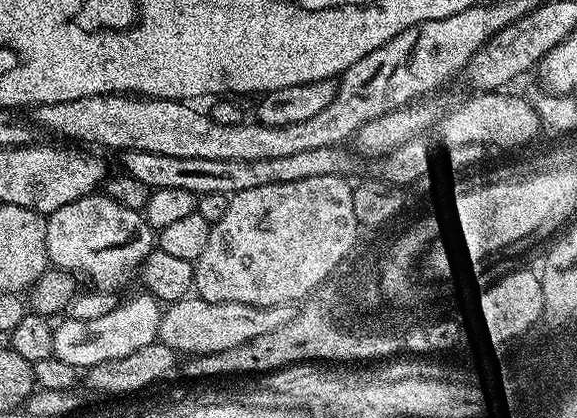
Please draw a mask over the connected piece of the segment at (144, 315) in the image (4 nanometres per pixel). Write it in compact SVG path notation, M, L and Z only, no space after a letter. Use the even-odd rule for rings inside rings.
M137 293L137 297L129 301L121 300L116 309L110 311L110 315L102 315L102 319L65 320L64 325L57 324L52 330L52 356L62 359L62 363L76 366L77 370L86 371L91 365L110 363L110 359L126 359L126 355L134 355L134 351L142 351L142 347L157 344L162 316L161 302L151 293Z

